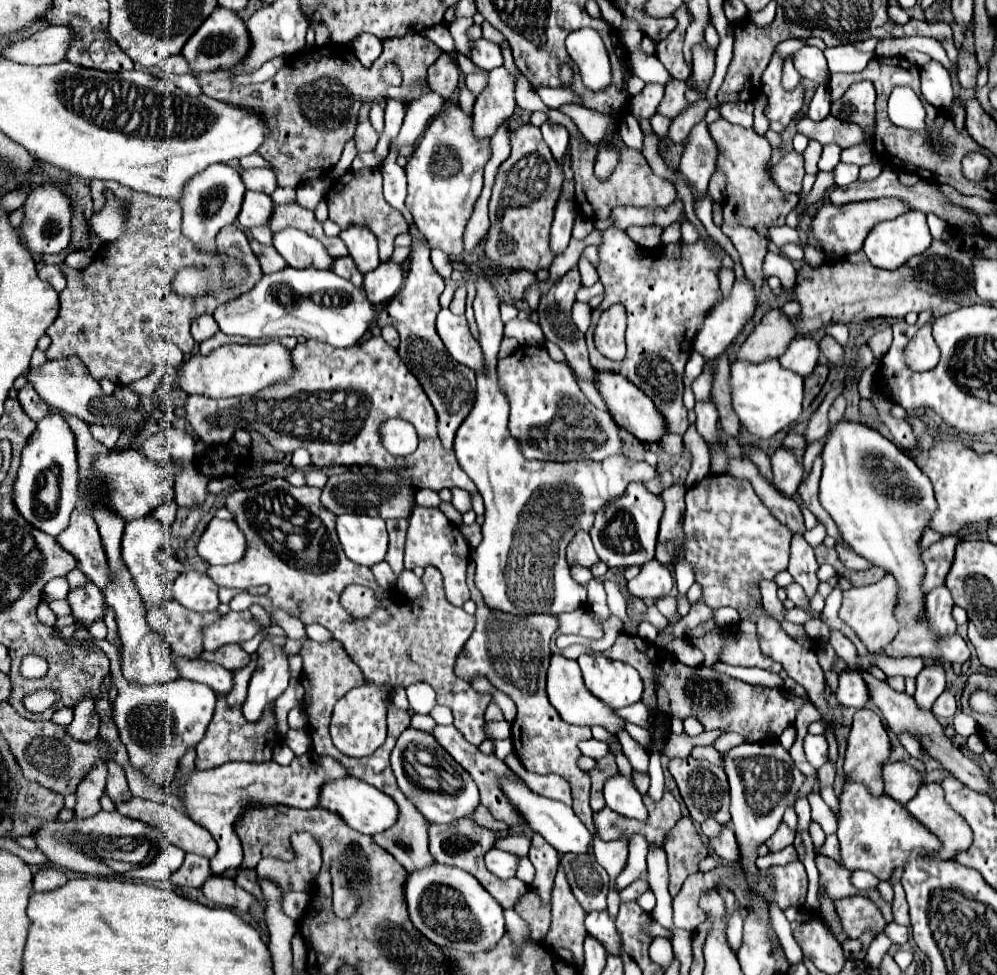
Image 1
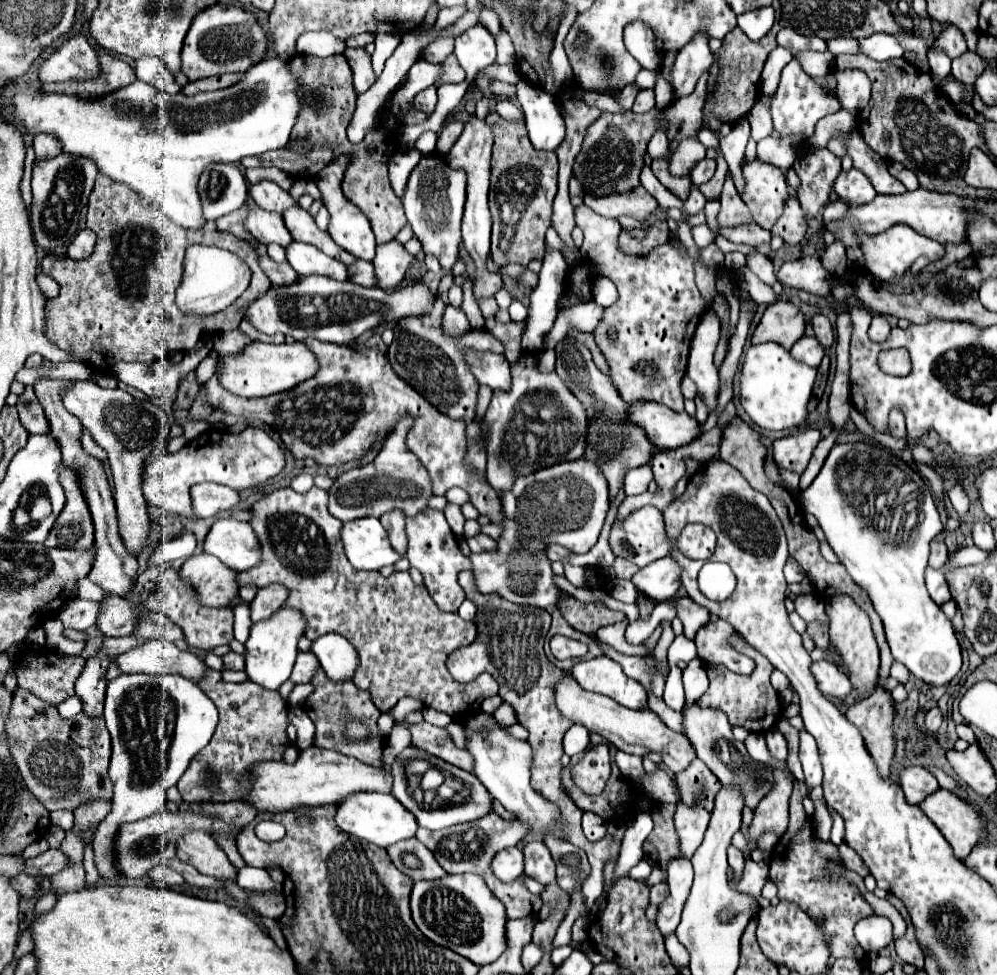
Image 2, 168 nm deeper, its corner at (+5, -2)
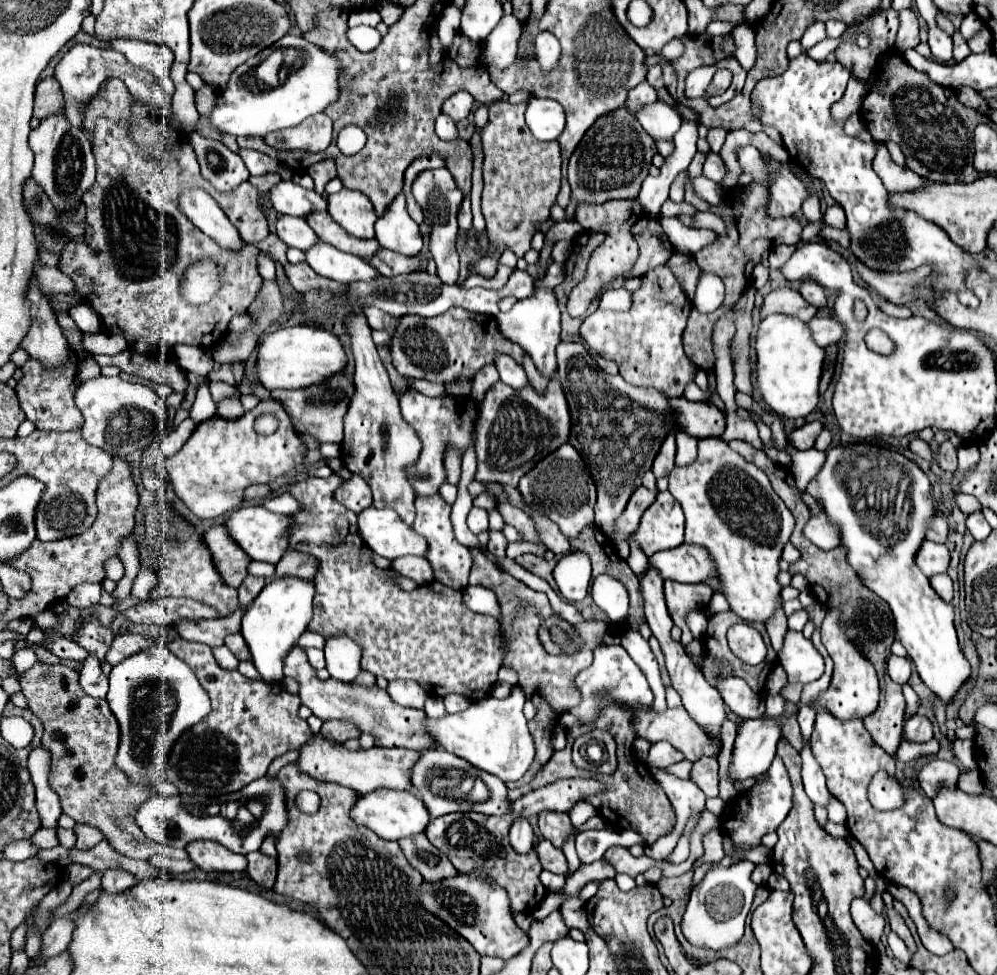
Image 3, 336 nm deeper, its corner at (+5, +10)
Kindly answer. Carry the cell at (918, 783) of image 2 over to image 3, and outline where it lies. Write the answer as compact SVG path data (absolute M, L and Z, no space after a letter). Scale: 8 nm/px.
M933 759L929 761L917 775L921 789L925 791L925 795L929 799L933 799L943 787L947 789L957 789L957 779L959 779L961 771L955 763L951 761L941 761L941 759Z

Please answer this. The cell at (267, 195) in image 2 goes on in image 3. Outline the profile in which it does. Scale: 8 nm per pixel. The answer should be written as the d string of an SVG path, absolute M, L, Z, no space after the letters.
M281 181L271 189L271 203L277 213L307 217L315 211L327 211L327 201L315 193L307 191L293 181Z

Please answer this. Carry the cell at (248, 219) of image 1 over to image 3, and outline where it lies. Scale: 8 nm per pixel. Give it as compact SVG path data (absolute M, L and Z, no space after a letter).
M281 215L277 219L277 235L289 247L297 247L301 251L307 251L307 247L313 247L319 241L319 237L315 235L315 231L301 217Z

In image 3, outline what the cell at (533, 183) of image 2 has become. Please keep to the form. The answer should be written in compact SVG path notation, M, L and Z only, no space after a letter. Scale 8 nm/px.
M529 97L519 103L511 105L507 99L495 101L489 105L489 125L481 131L483 137L483 151L485 151L485 165L483 165L483 195L481 195L481 209L487 223L487 235L489 241L497 247L497 253L491 257L483 257L475 263L471 263L473 273L483 275L491 279L497 269L497 259L503 253L505 247L511 247L517 257L523 257L531 249L531 237L537 231L535 223L549 219L549 209L555 203L555 197L559 193L559 181L561 181L561 155L559 155L559 143L557 141L539 141L531 135L527 123L525 123L525 109L527 109Z

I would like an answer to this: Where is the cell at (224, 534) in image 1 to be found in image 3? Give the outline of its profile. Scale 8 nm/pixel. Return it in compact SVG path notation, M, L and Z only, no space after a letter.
M257 505L257 507L241 507L241 509L231 513L231 517L227 519L225 525L227 525L231 537L255 561L267 561L267 563L275 565L287 553L287 535L289 535L289 525L291 525L289 515L279 515L279 513L267 511L261 505Z

